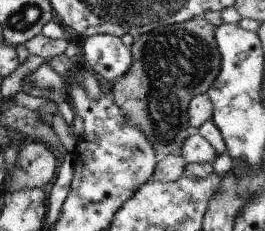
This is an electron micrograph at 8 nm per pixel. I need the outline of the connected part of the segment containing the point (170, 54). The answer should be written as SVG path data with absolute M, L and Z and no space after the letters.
M203 16L167 25L164 28L136 36L131 46L131 68L113 83L111 97L120 108L128 125L139 127L152 144L158 159L167 155L181 155L183 143L192 134L188 106L193 97L204 94L214 83L221 70L221 53L215 40L215 28Z

